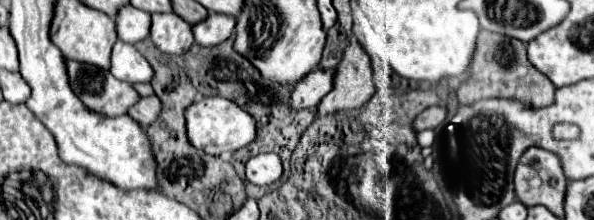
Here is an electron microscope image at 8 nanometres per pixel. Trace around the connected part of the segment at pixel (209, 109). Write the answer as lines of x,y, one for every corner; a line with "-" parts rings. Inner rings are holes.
203,97
195,103
191,103
185,109
185,129
189,143
209,155
223,155
233,153
245,145
249,145
255,139
255,119
237,103
229,103
229,99
221,97

